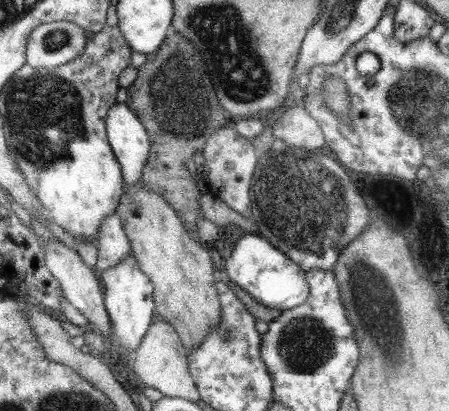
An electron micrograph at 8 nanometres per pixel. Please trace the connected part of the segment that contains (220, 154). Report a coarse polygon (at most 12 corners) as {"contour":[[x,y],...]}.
{"contour":[[233,126],[215,130],[202,155],[209,192],[251,216],[260,158]]}

